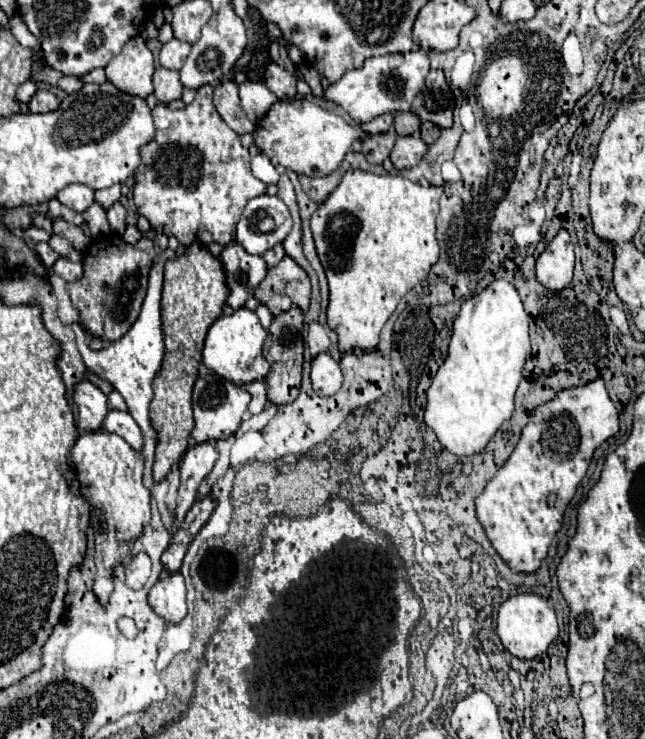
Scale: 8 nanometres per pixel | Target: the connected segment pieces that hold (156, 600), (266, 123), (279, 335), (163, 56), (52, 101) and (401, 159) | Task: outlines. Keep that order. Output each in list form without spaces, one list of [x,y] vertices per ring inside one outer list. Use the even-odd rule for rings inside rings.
[[[180,573],[164,575],[148,593],[148,603],[168,623],[180,623],[186,617],[186,587]]]
[[[278,99],[252,133],[254,145],[272,161],[274,167],[280,165],[308,177],[326,177],[332,173],[342,163],[352,141],[362,137],[366,135],[360,133],[358,127],[350,127],[342,117],[328,113],[308,99]]]
[[[292,307],[290,311],[284,311],[282,315],[274,317],[268,337],[264,341],[264,359],[270,363],[270,373],[266,375],[264,383],[268,389],[268,401],[274,405],[286,405],[298,397],[300,391],[300,379],[302,379],[302,321],[304,315],[298,311],[298,307]]]
[[[170,39],[168,43],[162,45],[162,51],[160,51],[160,65],[166,67],[166,69],[180,69],[184,59],[188,57],[190,53],[190,43],[184,43],[184,41],[178,41],[178,39]]]
[[[46,87],[38,89],[38,91],[34,93],[34,97],[30,99],[30,103],[28,103],[28,107],[30,107],[30,111],[32,111],[32,113],[46,113],[46,111],[54,111],[58,105],[60,105],[60,99],[58,99],[52,91],[48,91]]]
[[[406,135],[406,137],[396,137],[396,143],[390,153],[390,161],[398,171],[414,167],[424,153],[428,151],[428,145],[418,137],[418,135]]]

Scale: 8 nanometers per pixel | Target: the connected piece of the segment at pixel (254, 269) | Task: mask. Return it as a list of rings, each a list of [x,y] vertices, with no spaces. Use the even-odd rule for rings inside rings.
[[[230,241],[222,249],[218,259],[222,261],[226,275],[226,303],[232,309],[240,309],[244,307],[246,299],[254,295],[260,281],[266,277],[266,261],[258,255],[250,255],[238,241]]]

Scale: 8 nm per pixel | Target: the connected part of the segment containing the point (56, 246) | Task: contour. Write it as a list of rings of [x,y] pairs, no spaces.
[[[52,235],[50,241],[48,241],[48,245],[50,245],[58,255],[62,255],[62,257],[66,257],[66,255],[72,251],[72,243],[70,243],[68,239],[62,239],[60,235]]]

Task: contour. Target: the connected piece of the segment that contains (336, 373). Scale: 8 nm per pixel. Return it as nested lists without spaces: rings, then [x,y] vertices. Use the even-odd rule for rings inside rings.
[[[320,353],[312,361],[310,377],[312,377],[314,391],[322,397],[334,395],[342,387],[342,371],[340,371],[338,363],[328,353]]]

